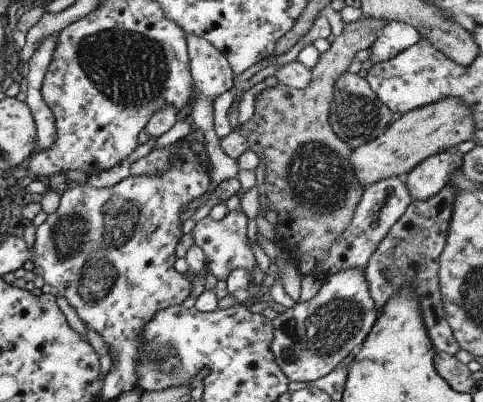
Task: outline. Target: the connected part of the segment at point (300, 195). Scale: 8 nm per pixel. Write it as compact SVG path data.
M362 16L358 21L344 23L343 31L330 44L329 49L319 55L317 64L310 70L310 81L305 88L289 88L276 84L254 97L254 111L243 116L238 133L246 140L248 149L261 158L265 167L265 179L261 192L269 201L269 210L276 211L281 225L289 229L289 233L281 233L283 243L290 254L295 256L295 265L303 254L309 255L315 266L322 260L329 247L344 233L352 219L354 209L361 198L363 188L355 180L349 166L351 149L340 141L331 130L328 118L333 100L333 85L347 70L359 50L371 48L386 22Z

